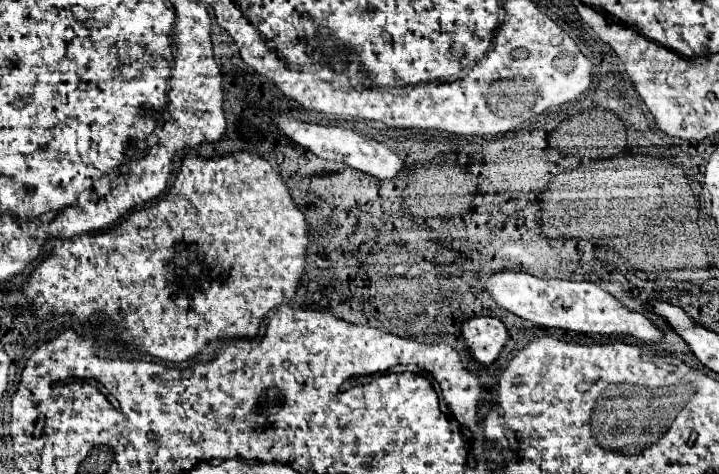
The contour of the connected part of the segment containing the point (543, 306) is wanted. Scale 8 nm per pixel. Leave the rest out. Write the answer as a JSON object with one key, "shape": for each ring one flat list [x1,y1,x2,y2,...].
{"shape":[[495,272,487,282,485,288,495,298,495,302,541,326,555,326,563,330,573,332,585,332,585,334,631,334,643,342,661,342,663,332,657,328,657,324,647,318,645,314,637,310,629,310,621,304,615,296,605,292,593,282,573,282,573,280,549,280,549,278,537,278,525,272]]}

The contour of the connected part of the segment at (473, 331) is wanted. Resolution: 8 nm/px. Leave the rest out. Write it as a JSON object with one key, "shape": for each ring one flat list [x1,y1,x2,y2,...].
{"shape":[[491,316,467,320,461,332,465,342,469,342,473,358,481,364,491,364,499,356,509,338,509,330,505,328,505,324,499,318]]}

